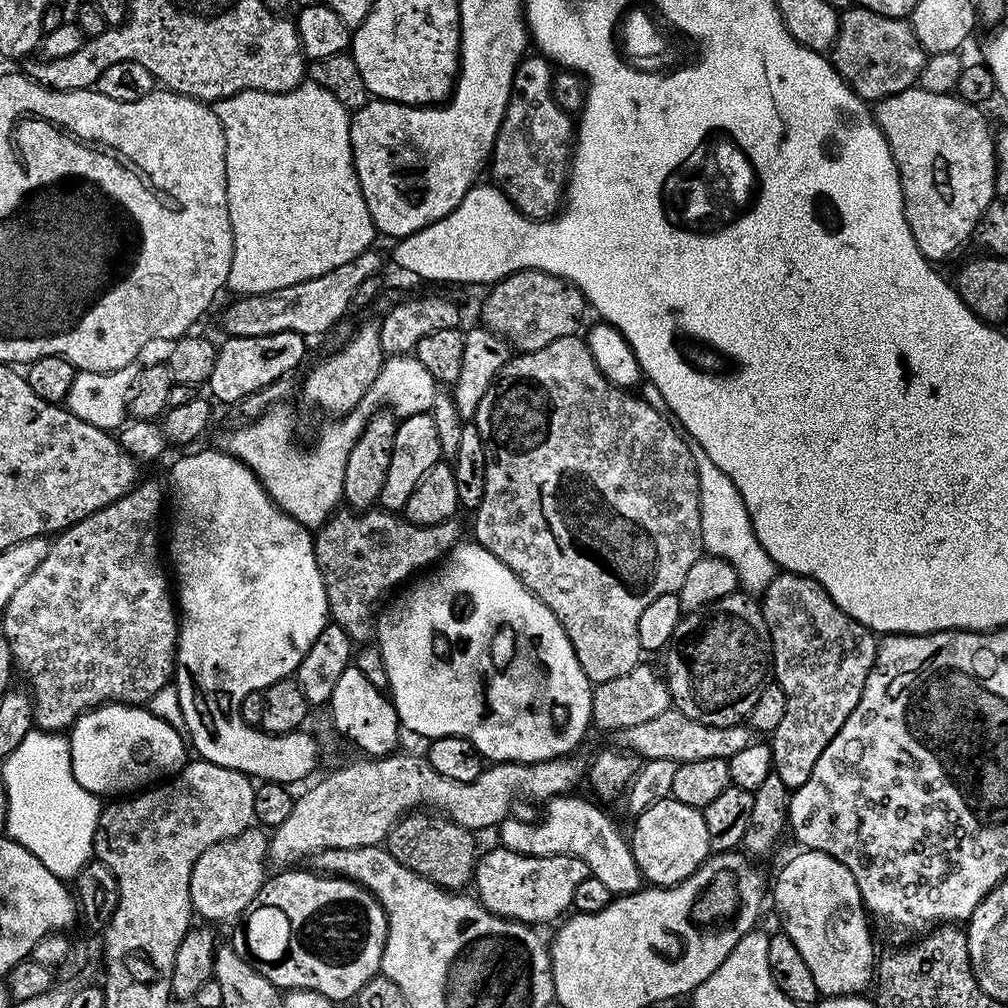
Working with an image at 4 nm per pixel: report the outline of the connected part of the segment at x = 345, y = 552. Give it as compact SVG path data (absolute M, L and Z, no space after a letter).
M379 506L367 512L337 511L314 532L316 568L324 583L324 600L332 615L329 616L331 623L342 626L353 642L367 641L374 632L374 617L381 607L380 599L391 588L399 589L417 574L431 569L454 545L461 543L458 521L453 518L434 526L418 526L403 515L385 512Z

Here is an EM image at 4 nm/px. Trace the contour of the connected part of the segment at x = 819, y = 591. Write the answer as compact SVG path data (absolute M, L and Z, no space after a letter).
M781 571L772 579L770 586L766 586L766 590L762 593L762 607L764 621L772 639L771 667L774 669L774 680L786 694L786 714L782 714L782 722L778 722L778 726L770 733L772 771L778 774L778 778L782 778L782 782L786 782L786 786L790 790L795 790L798 786L802 786L802 782L806 782L806 778L810 778L810 770L814 770L814 762L818 762L818 758L822 758L822 750L826 750L826 746L830 746L834 734L838 734L838 730L842 730L842 722L846 722L846 718L850 718L854 706L858 706L858 698L862 698L864 683L876 661L878 640L872 629L862 626L857 620L850 618L850 614L843 612L834 602L834 598L830 598L830 594L826 594L826 590L821 584L816 580L811 580L809 576L799 576L796 572Z

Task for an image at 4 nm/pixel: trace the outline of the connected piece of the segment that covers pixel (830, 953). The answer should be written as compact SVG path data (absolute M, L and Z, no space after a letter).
M811 850L797 851L797 856L792 856L780 868L780 873L776 876L776 885L771 885L770 900L776 903L776 912L780 915L779 927L788 935L790 942L794 942L794 946L798 946L798 951L802 954L802 959L806 961L806 967L810 970L810 975L814 978L814 986L818 986L821 997L830 996L858 996L869 991L870 985L874 980L874 965L878 960L878 951L872 945L872 932L868 929L869 913L864 906L864 900L860 897L858 890L858 882L854 882L854 874L850 874L850 870L846 870L846 866L842 866L842 862L838 862L838 858L834 858L825 852L814 852Z

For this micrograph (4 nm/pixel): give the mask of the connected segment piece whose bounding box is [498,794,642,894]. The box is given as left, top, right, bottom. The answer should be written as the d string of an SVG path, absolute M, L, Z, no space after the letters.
M576 794L556 796L547 801L548 813L533 824L515 818L504 820L498 826L499 843L527 856L576 856L588 866L589 873L614 894L640 891L642 877L625 833L623 836L616 829L615 822L598 805L591 804L596 802L588 800L579 800Z

